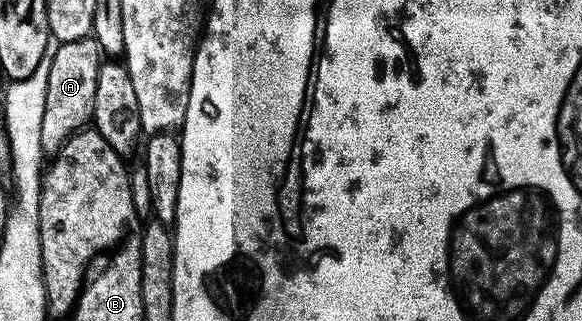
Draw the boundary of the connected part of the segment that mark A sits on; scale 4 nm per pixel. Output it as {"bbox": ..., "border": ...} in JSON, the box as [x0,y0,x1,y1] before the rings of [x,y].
{"bbox":[40,37,104,153],"border":[[[92,37],[60,43],[48,74],[48,95],[44,97],[43,120],[40,124],[40,141],[46,153],[58,148],[91,122],[96,101],[96,73],[104,56],[98,50],[98,42]]]}

